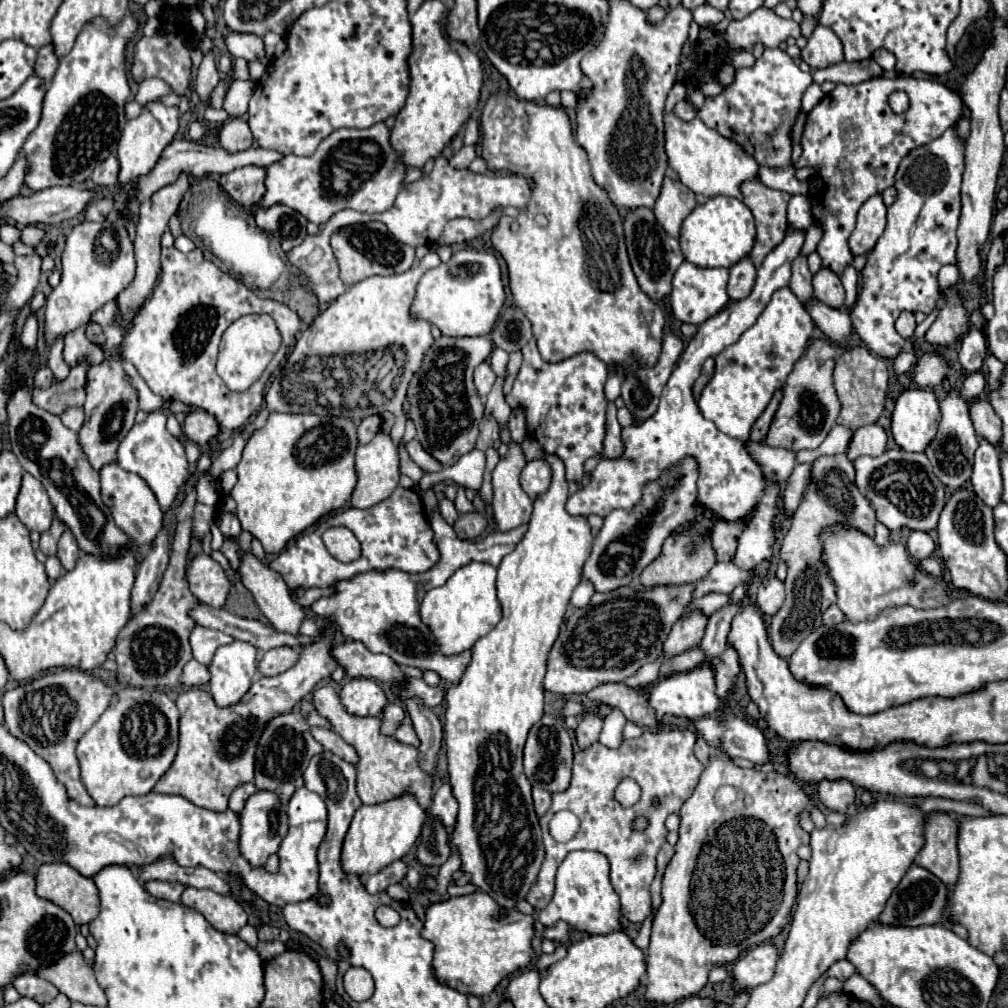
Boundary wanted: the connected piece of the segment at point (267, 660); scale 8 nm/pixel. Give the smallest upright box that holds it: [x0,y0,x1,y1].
[258,647,300,675]

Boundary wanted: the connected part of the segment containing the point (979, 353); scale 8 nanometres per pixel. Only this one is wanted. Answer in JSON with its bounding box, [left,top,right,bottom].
[960,325,988,373]

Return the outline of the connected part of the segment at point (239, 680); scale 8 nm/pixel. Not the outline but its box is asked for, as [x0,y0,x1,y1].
[208,641,256,707]

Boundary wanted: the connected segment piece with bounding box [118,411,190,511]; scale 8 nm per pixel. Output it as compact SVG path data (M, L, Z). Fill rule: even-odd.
M152 411L146 417L146 421L136 423L132 427L128 437L124 437L124 441L120 443L118 465L130 473L140 475L150 485L150 489L158 497L162 511L168 511L172 507L172 503L176 501L178 493L184 489L184 485L190 477L184 447L172 433L168 433L166 415L162 411Z

